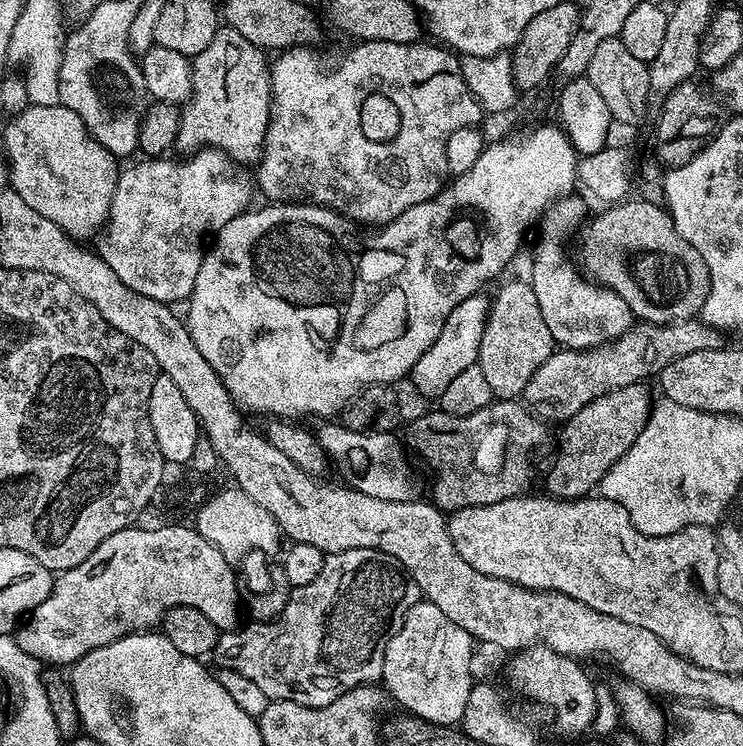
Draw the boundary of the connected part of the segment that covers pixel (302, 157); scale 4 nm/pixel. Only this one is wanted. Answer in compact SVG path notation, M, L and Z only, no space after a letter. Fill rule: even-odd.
M365 40L363 42L353 43L352 49L341 58L340 64L336 64L333 68L316 68L320 64L318 57L312 53L313 49L308 46L297 46L294 48L283 49L279 53L280 56L277 60L273 59L270 64L270 71L272 73L272 116L268 119L268 136L264 140L264 150L262 157L258 162L258 167L260 167L260 188L269 197L267 198L272 202L304 202L308 201L314 204L320 205L322 208L332 208L336 212L342 212L349 220L355 220L357 225L364 226L364 224L377 224L377 226L383 226L385 224L391 223L392 220L398 218L406 210L410 210L410 206L418 206L422 202L427 200L432 200L441 188L445 187L446 179L449 175L448 163L446 162L446 142L450 138L450 134L454 134L454 130L462 130L463 128L471 128L473 126L479 125L481 122L480 116L482 117L482 109L480 103L474 98L474 94L468 88L466 82L464 81L463 74L461 72L461 61L457 59L455 55L447 47L437 46L435 43L427 42L417 42L414 44L399 44L398 42L382 42L381 40ZM388 112L392 116L396 116L392 120L392 124L388 124Z

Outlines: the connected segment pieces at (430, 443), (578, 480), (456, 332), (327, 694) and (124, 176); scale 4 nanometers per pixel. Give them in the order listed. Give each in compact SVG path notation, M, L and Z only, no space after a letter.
M496 398L474 414L455 416L449 412L433 410L420 416L408 428L406 444L413 453L424 459L432 475L431 503L441 512L451 514L470 506L486 506L506 498L525 495L532 484L532 471L536 468L536 455L548 444L549 425L533 414L519 399Z
M647 383L630 384L618 390L594 398L578 414L563 421L560 432L560 453L552 460L548 473L544 476L543 491L558 500L579 500L591 493L618 458L634 446L638 434L648 421L652 412L654 396L648 393Z
M477 294L466 298L466 302L458 302L458 306L450 310L446 326L442 326L442 334L438 334L434 346L430 346L430 350L426 350L422 358L418 358L410 373L410 381L422 395L438 398L457 374L462 374L462 370L477 363L490 304L487 295L484 297L484 294Z
M369 548L329 552L324 557L322 574L310 586L291 589L282 614L276 619L248 622L244 629L221 631L216 641L215 663L242 674L242 678L250 678L269 700L289 700L307 708L321 708L350 689L383 677L386 646L407 612L421 600L420 587L386 553Z
M202 148L199 152L191 153L187 158L180 158L175 164L174 161L168 160L172 158L144 158L141 164L136 164L133 168L128 168L119 173L116 179L116 189L112 195L112 210L108 216L106 227L95 237L94 251L96 255L102 257L106 262L106 266L110 266L110 270L114 270L114 274L118 274L118 278L122 278L122 282L126 282L126 286L130 286L132 290L138 294L142 294L146 298L154 298L158 302L169 306L176 306L176 303L187 301L194 290L194 282L198 278L198 266L202 266L202 258L206 251L206 244L200 239L203 236L211 237L213 234L222 230L222 226L226 226L226 222L230 222L241 212L245 211L253 203L252 188L248 185L248 180L244 176L236 176L237 167L232 159L219 148Z

